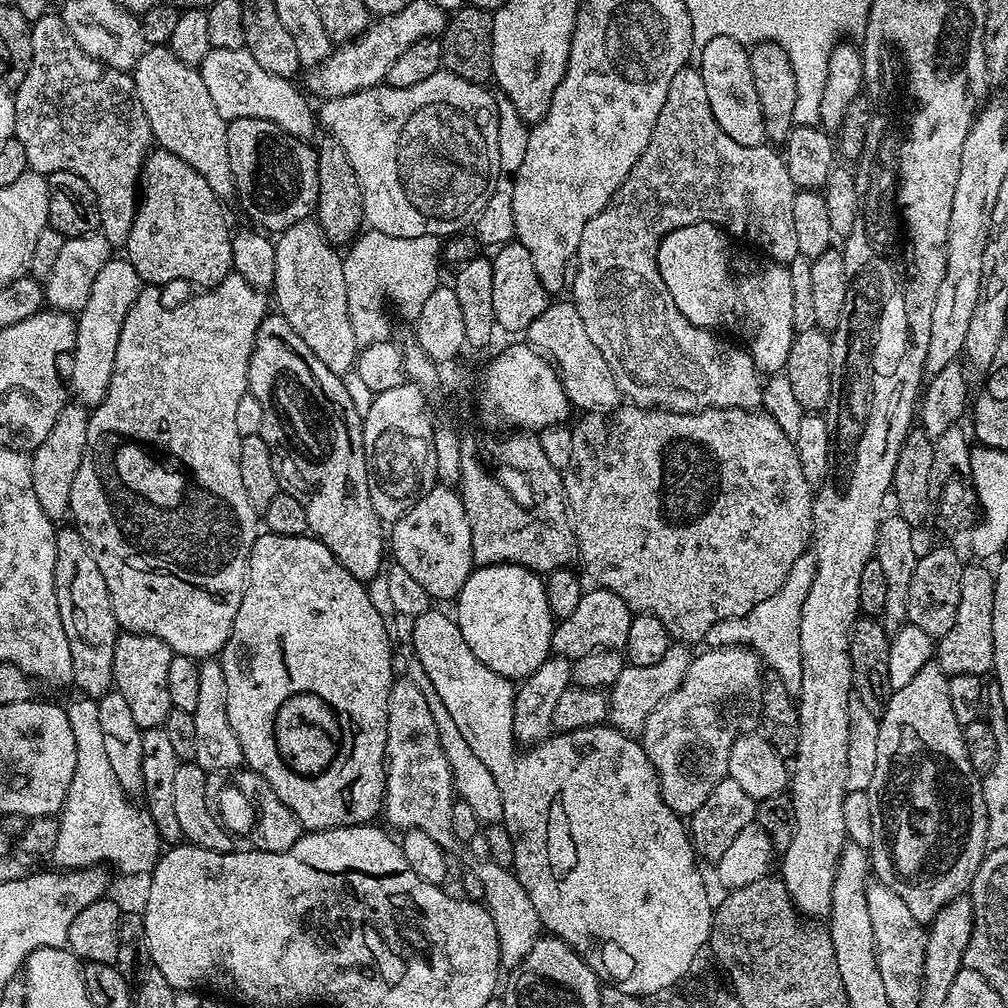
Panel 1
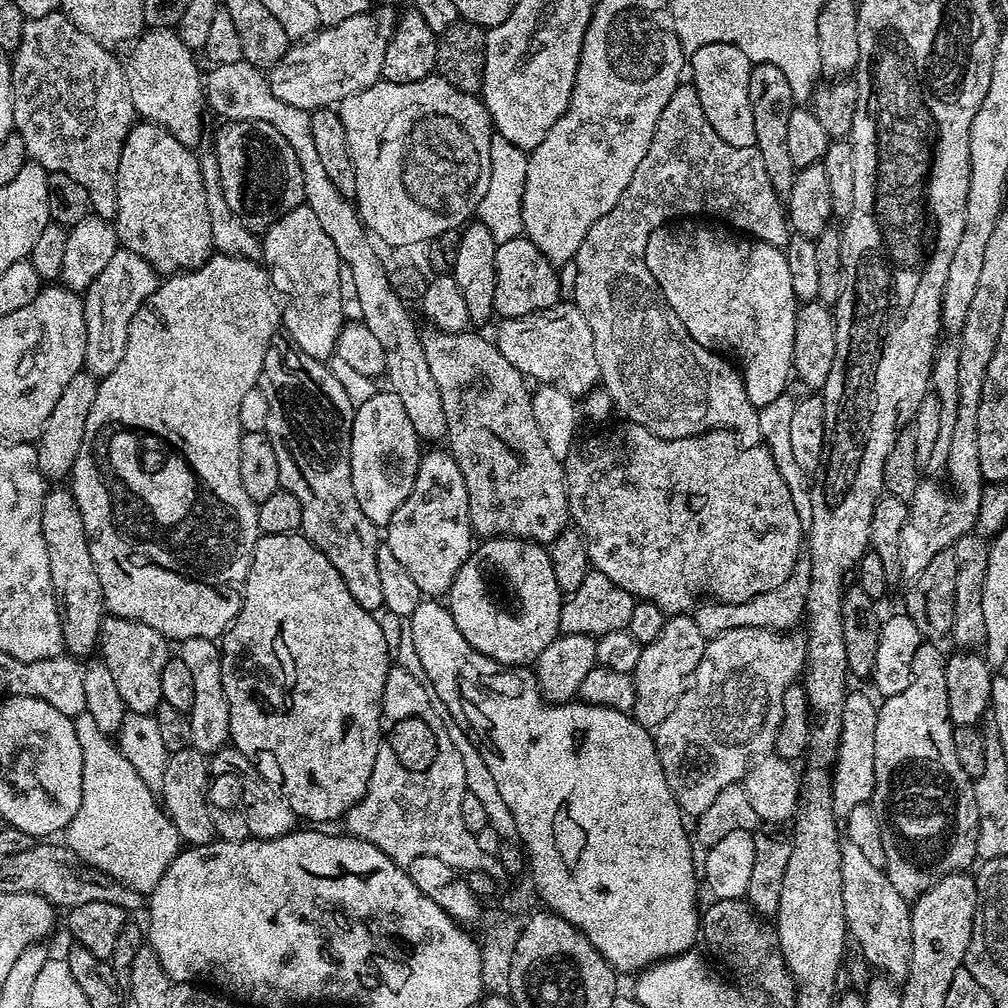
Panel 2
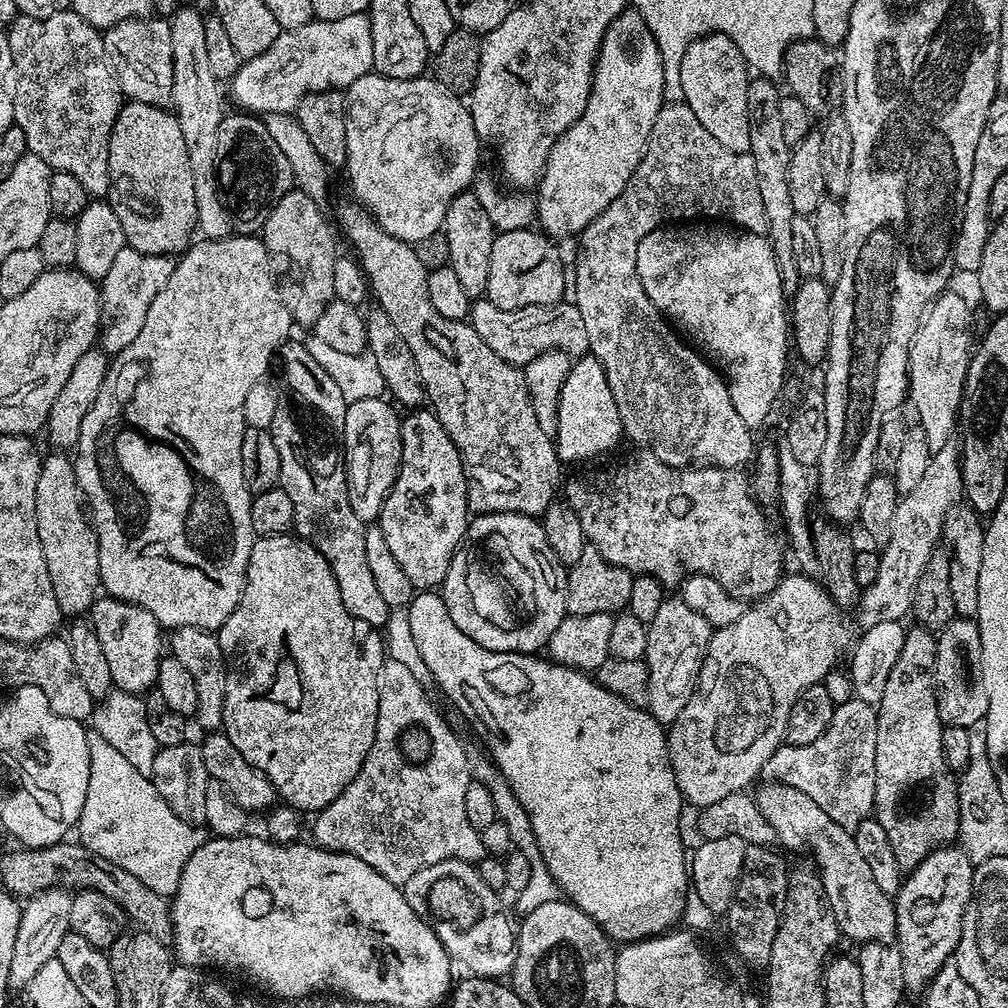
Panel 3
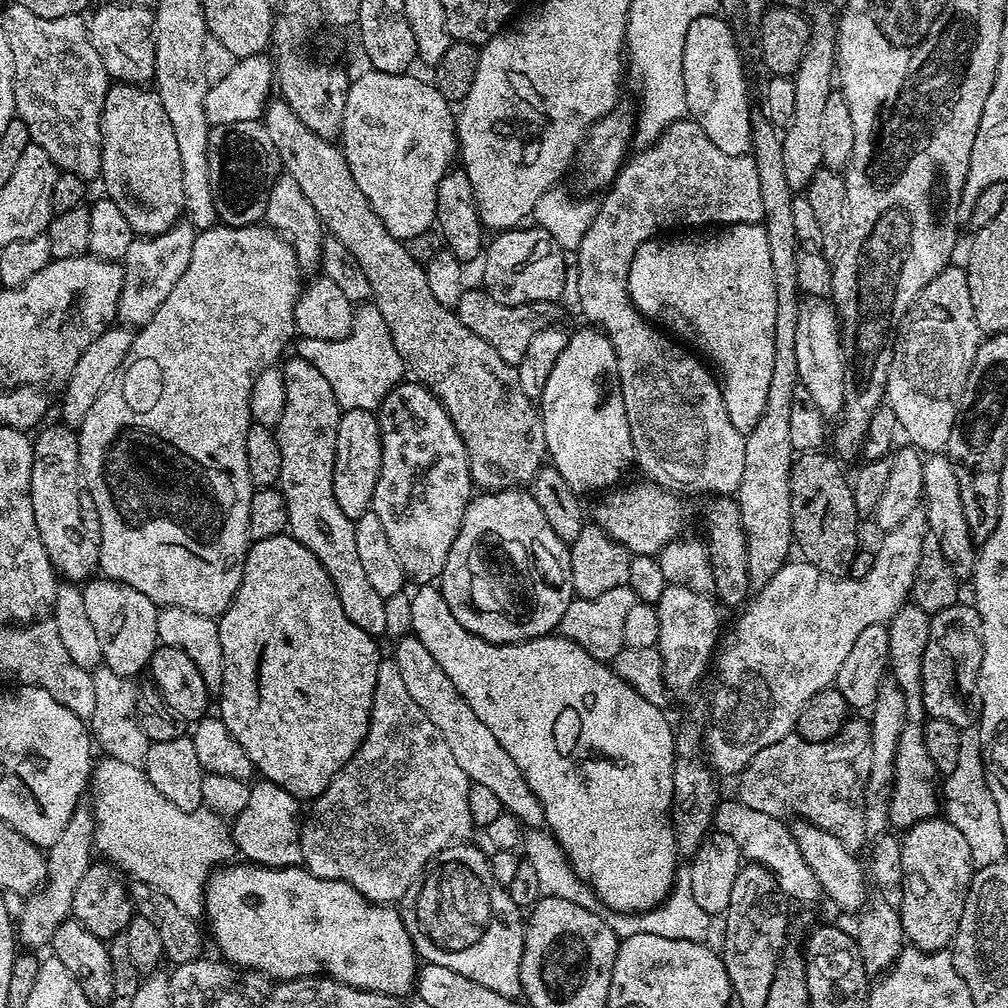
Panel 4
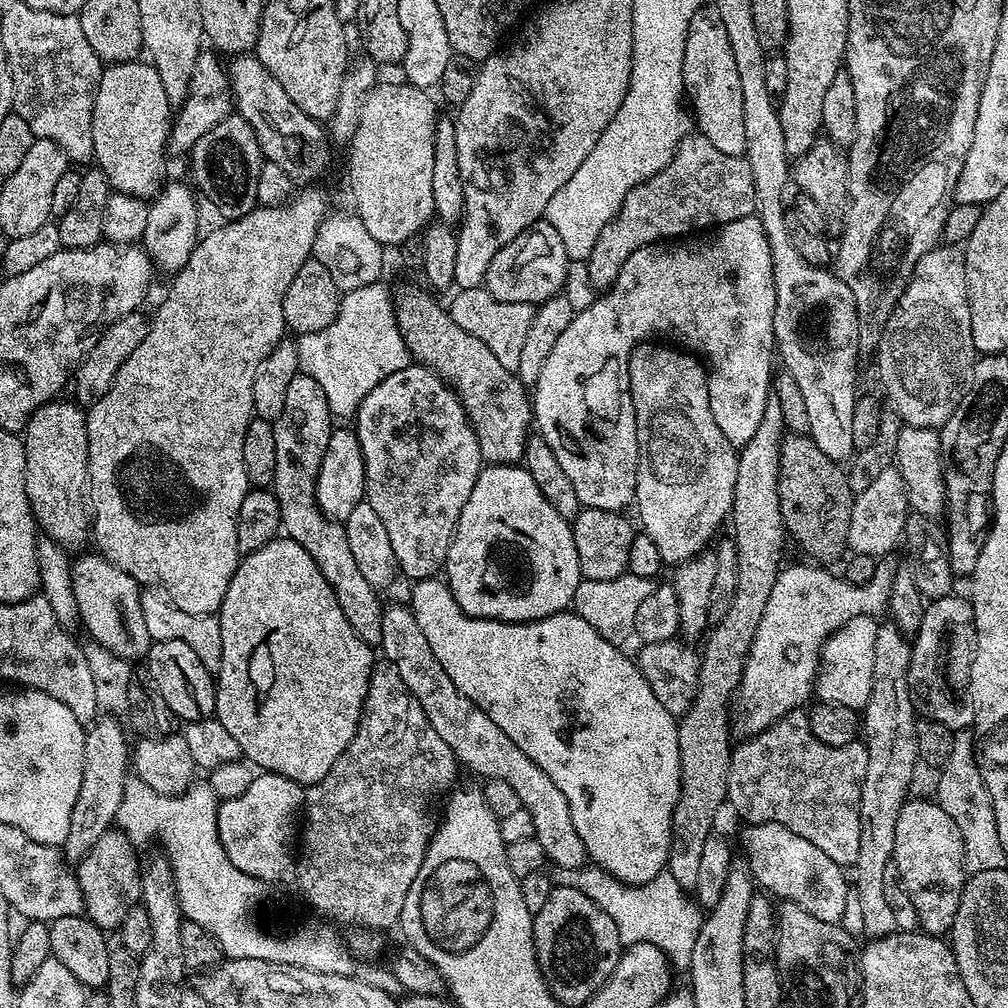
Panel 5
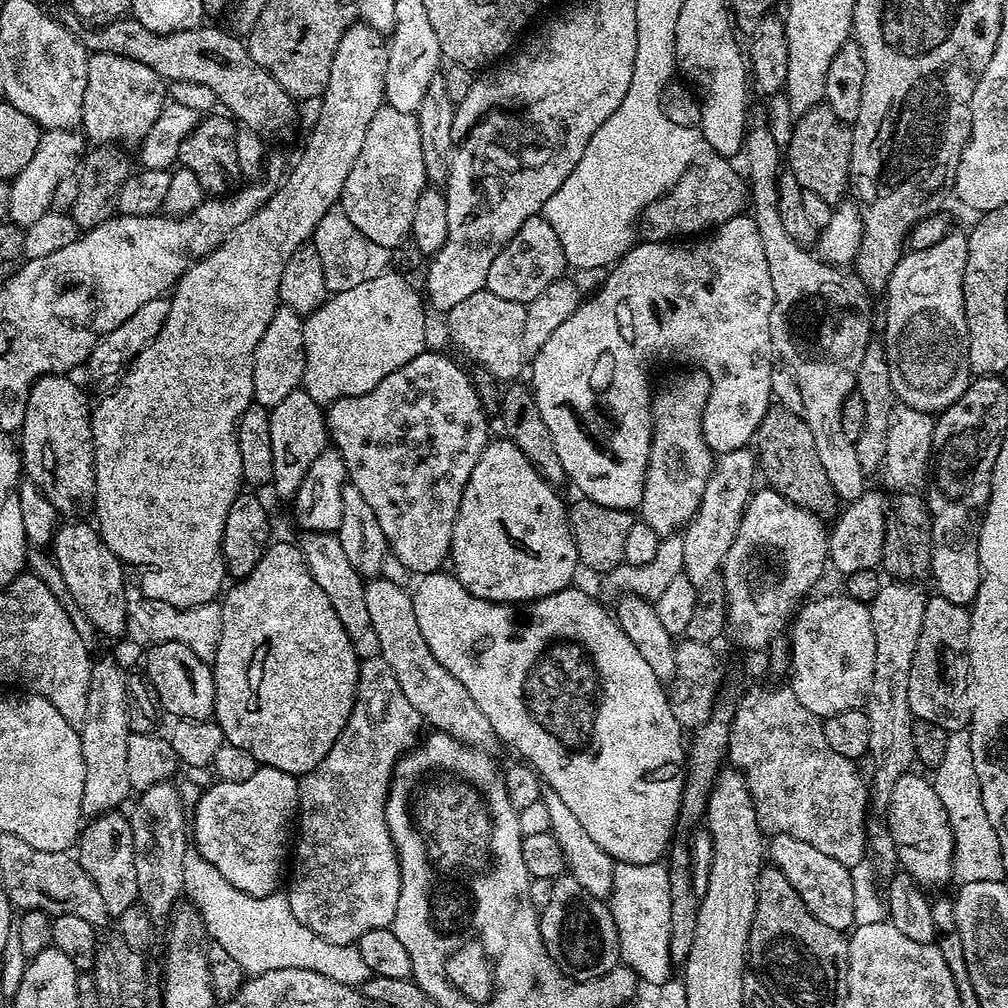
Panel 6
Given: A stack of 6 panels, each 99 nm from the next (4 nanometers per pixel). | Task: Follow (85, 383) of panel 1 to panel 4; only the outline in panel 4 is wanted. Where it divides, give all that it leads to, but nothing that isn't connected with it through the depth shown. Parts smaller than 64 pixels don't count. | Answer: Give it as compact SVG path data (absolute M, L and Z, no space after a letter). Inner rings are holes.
M180 222L175 228L157 236L132 239L130 250L126 250L122 261L124 281L116 307L116 320L121 325L139 330L146 322L150 322L150 318L154 318L158 306L162 306L162 302L166 302L170 295L170 290L174 290L174 282L178 282L178 278L182 278L186 271L186 266L190 266L190 253L194 250L196 233L191 224Z

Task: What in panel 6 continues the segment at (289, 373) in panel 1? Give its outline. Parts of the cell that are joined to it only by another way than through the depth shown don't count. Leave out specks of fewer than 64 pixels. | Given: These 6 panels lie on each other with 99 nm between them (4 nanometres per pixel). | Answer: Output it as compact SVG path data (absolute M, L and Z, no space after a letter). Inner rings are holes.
M298 387L283 402L278 402L269 411L270 447L274 449L274 474L270 485L280 496L295 497L298 486L302 486L302 478L306 478L306 470L314 463L314 458L329 447L328 421L325 409L315 400L311 391ZM301 531L299 535L298 547L304 555L306 566L310 574L314 574L314 582L318 582L326 598L330 598L330 606L334 606L334 614L338 614L338 619L342 621L342 630L346 630L357 656L361 660L379 656L378 634L374 634L374 622L370 622L370 610L366 610L366 580L358 574L358 570L354 570L354 566L350 566L339 535L334 532L306 531Z

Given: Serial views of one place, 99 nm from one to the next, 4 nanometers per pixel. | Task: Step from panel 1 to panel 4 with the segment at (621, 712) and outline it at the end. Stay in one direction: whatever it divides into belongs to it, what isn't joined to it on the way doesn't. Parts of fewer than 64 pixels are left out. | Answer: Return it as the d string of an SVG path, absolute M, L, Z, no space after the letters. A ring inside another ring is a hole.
M669 584L666 590L662 590L662 598L655 606L658 614L656 649L662 658L664 681L673 697L684 696L695 690L696 683L713 663L722 636L720 616L716 613L718 604L711 595L695 592L686 586Z

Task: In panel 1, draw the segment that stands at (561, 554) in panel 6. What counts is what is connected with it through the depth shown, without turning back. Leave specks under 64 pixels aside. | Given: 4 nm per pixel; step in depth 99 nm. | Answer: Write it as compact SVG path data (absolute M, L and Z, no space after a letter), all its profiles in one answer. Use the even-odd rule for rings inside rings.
M480 566L468 582L462 586L458 597L460 616L458 623L462 630L462 638L466 638L466 646L490 670L501 672L506 679L513 682L523 682L528 675L550 655L550 613L546 594L542 591L542 580L528 568L515 566Z

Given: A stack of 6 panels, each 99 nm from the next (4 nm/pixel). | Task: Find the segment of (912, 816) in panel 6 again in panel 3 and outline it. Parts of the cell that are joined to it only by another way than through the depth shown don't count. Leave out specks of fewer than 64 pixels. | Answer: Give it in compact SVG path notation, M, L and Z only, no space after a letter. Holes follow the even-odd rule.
M958 846L934 850L917 868L903 877L903 884L894 896L896 935L894 943L902 954L904 986L909 993L923 993L928 983L956 955L962 934L962 918L972 897L970 858Z

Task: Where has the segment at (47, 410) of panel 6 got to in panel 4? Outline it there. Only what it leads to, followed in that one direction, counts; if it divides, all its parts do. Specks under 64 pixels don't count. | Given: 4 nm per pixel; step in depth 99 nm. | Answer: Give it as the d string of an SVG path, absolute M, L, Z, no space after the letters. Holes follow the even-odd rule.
M55 423L49 428L41 427L32 440L30 506L34 506L34 526L38 526L42 546L46 546L46 554L57 573L68 582L87 582L97 575L100 567L100 519L96 503L82 483L80 442L77 433L63 423Z

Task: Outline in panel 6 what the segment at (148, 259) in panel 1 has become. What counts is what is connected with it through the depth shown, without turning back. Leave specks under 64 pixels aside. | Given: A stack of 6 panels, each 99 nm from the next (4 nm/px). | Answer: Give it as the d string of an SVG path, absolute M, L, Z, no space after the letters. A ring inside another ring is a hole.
M93 52L89 55L86 66L86 95L82 98L82 122L80 128L83 135L96 146L139 145L146 138L150 126L158 119L166 103L166 82L150 66L142 66L142 62L134 62L134 58L122 58L122 54L106 54Z

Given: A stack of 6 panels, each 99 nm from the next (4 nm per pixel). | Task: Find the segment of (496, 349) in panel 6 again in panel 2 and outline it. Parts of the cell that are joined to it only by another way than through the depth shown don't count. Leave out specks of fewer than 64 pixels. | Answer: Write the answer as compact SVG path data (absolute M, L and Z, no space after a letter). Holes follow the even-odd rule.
M561 302L550 306L546 310L538 310L534 314L519 316L513 320L501 319L496 328L494 343L502 358L510 362L526 378L540 384L555 384L556 387L566 390L573 398L583 398L597 387L600 378L598 358L594 354L594 342L592 336L586 330L582 330L582 317L576 309L575 303Z

